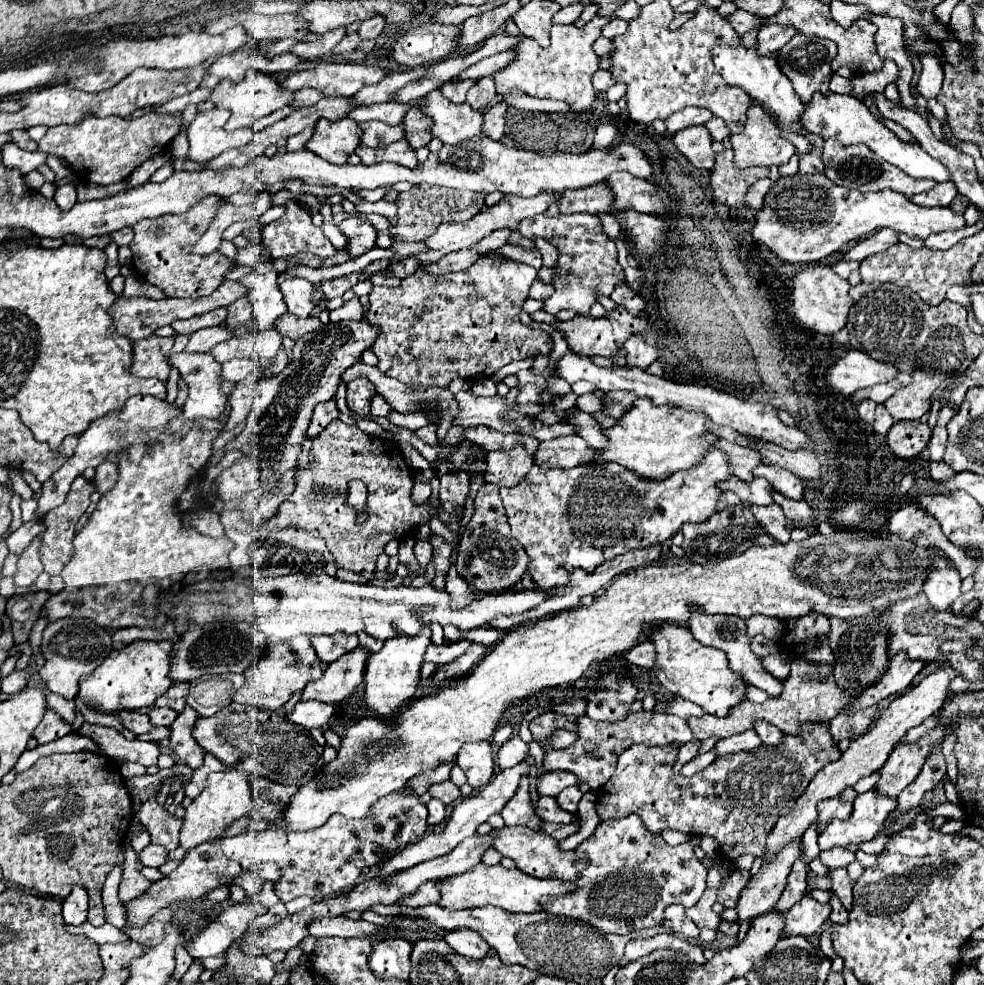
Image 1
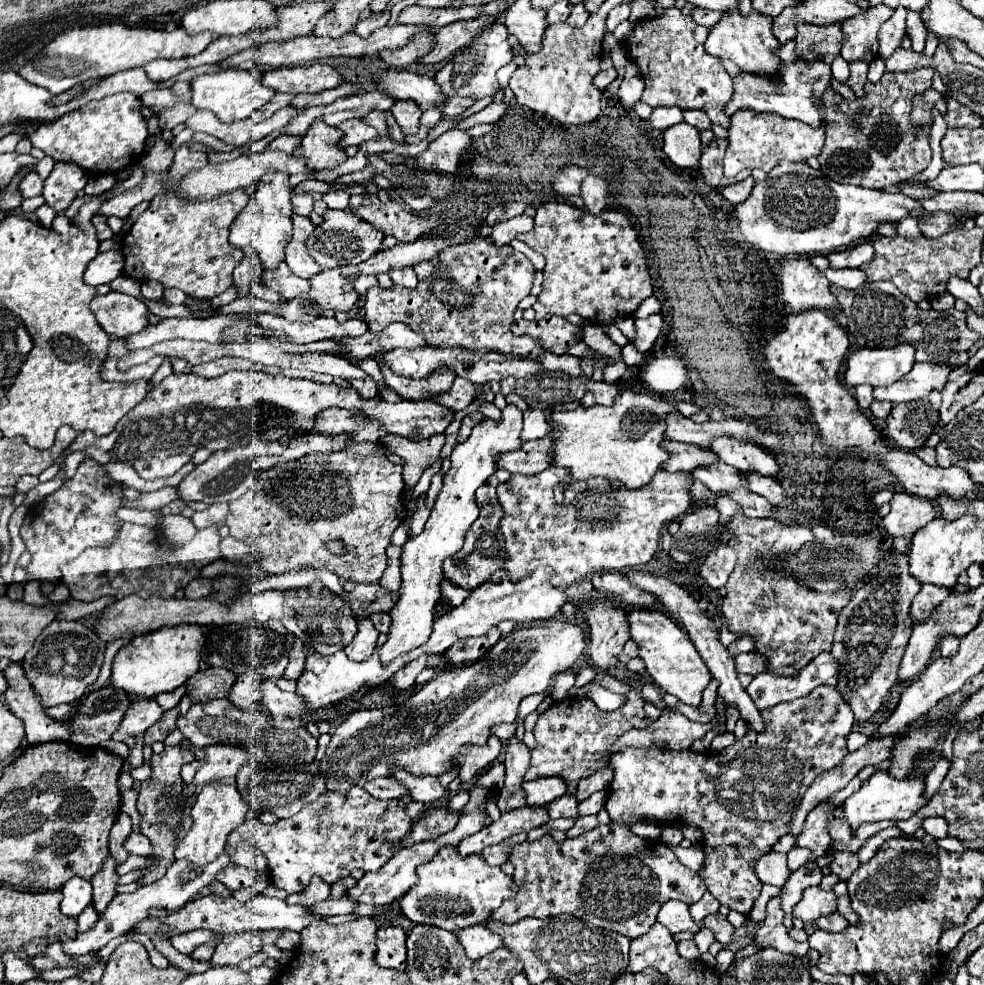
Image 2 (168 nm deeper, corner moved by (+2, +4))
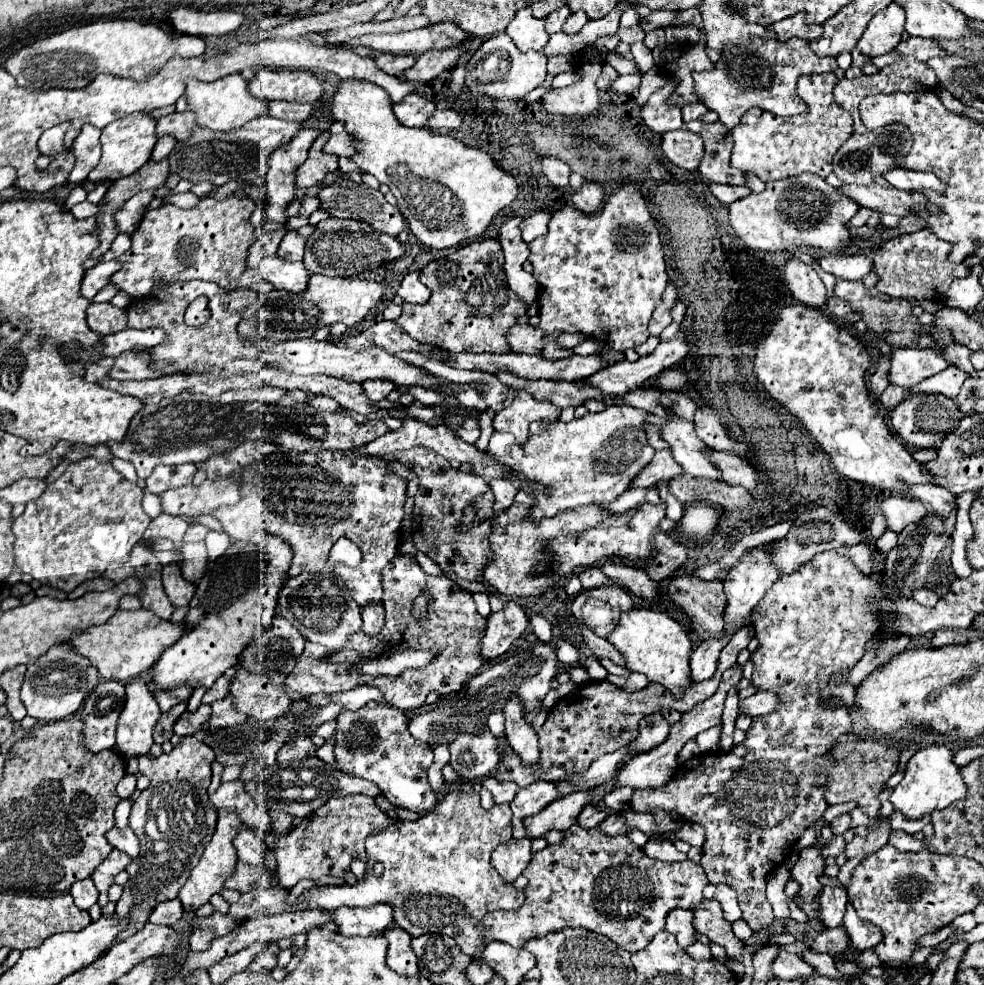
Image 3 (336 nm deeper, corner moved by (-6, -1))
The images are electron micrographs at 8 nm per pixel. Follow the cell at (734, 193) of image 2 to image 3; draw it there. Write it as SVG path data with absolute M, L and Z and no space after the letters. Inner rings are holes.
M709 184L709 190L723 204L731 204L731 202L751 194L751 190L747 186L727 186L727 184Z

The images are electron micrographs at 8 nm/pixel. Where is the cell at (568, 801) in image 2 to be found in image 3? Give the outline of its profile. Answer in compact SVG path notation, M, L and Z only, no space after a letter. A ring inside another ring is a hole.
M587 806L587 808L579 814L577 822L579 822L583 828L593 828L593 826L599 826L607 816L609 816L607 810L599 810L599 808L595 808L595 806Z

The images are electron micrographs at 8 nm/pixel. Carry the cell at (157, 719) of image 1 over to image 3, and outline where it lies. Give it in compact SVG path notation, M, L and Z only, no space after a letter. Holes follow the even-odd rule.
M141 678L131 680L125 686L125 694L127 700L117 722L117 748L125 756L147 754L153 744L151 732L161 716L161 710Z

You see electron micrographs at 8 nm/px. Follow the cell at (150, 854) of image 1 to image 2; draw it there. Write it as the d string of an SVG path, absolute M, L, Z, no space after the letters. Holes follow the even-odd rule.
M131 833L125 841L125 849L133 855L141 855L141 857L147 857L151 853L151 843L145 835L139 835L139 833Z

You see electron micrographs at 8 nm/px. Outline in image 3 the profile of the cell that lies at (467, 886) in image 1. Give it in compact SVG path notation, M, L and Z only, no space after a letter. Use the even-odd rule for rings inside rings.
M449 788L439 798L437 806L423 814L415 822L397 822L373 836L367 836L367 866L365 876L357 880L357 884L341 884L341 886L313 886L303 894L301 900L307 902L309 910L337 910L341 906L373 906L373 904L389 904L393 906L393 922L409 932L411 936L423 934L447 934L455 938L459 948L465 954L473 954L481 946L481 920L487 912L493 910L517 910L525 900L523 890L505 884L497 870L491 866L491 854L500 844L512 839L512 811L509 804L495 804L491 810L483 810L479 804L477 792L463 792L457 788ZM381 862L383 872L379 876L373 874L373 866Z

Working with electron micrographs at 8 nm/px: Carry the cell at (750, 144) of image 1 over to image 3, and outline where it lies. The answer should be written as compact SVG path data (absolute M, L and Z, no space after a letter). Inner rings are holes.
M811 74L801 76L797 82L798 96L807 104L809 112L801 116L773 116L761 108L751 108L741 116L741 124L731 130L735 146L731 154L731 164L737 170L755 172L763 182L781 180L787 176L799 176L803 172L813 172L821 178L831 174L831 160L835 152L847 142L853 120L845 108L833 100L833 88L839 78L831 74Z

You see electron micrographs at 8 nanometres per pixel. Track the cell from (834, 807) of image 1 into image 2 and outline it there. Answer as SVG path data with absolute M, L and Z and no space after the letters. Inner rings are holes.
M819 803L809 815L807 815L807 821L805 821L805 827L803 827L803 833L797 837L797 843L799 847L809 847L813 851L813 859L825 855L831 847L831 835L829 835L829 827L827 827L827 821L831 817L831 813L837 809L835 803Z

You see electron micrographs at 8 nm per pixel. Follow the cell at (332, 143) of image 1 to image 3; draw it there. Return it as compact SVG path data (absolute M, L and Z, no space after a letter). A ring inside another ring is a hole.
M321 132L317 136L317 140L311 144L309 148L309 158L297 168L295 176L295 186L297 188L311 188L311 186L317 186L321 184L321 180L329 174L329 172L335 172L337 170L337 156L331 156L331 154L325 154L321 152L323 144L327 142L329 138L329 132Z

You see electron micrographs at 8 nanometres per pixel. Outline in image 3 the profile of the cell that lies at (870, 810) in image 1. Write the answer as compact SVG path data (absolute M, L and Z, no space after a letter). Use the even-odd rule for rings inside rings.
M937 744L917 750L907 762L905 778L899 782L899 786L895 786L889 798L895 804L895 810L903 812L909 820L917 820L925 814L931 814L935 808L941 810L961 800L965 796L965 782L959 772L959 766L953 762L953 756L953 750Z

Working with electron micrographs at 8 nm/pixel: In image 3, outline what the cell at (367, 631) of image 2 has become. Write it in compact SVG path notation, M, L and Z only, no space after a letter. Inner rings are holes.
M365 604L365 608L361 608L361 616L363 616L363 632L373 636L379 634L379 630L385 624L385 610L383 604Z

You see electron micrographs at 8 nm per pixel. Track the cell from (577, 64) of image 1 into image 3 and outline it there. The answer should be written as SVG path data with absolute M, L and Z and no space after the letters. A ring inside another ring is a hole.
M579 62L575 68L581 74L581 80L559 90L551 90L541 98L541 104L551 114L587 118L599 108L599 90L595 86L597 76L601 74L601 64L597 62Z

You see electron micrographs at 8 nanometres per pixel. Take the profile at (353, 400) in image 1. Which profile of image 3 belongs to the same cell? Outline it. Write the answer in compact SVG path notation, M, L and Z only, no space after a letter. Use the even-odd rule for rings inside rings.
M365 380L363 388L371 402L381 402L395 388L395 384L389 384L389 380Z

